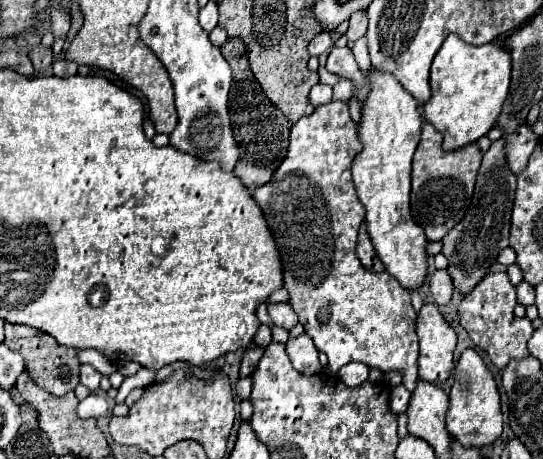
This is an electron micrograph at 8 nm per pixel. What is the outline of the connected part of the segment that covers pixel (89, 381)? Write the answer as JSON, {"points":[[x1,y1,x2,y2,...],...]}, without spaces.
{"points":[[82,365,82,367,80,367,80,383,82,383,84,387,88,387,90,391,96,391,96,389,98,389,100,379,102,379,102,375,100,375,92,365]]}

